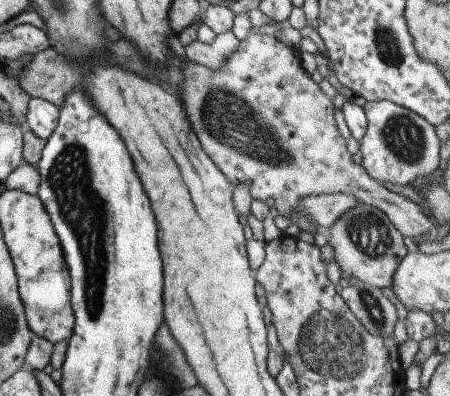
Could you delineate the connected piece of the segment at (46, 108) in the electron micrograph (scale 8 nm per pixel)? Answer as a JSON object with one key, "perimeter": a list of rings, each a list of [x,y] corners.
{"perimeter":[[[30,98],[26,111],[26,129],[46,140],[55,129],[58,107],[41,98]]]}

